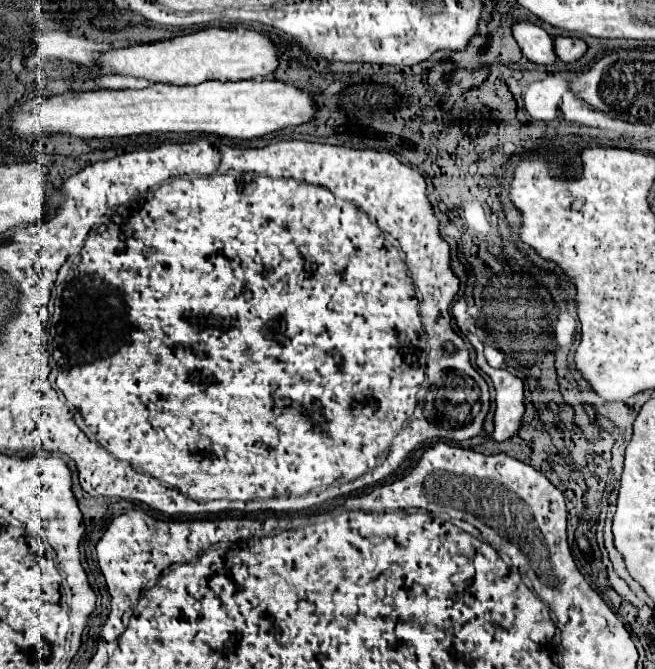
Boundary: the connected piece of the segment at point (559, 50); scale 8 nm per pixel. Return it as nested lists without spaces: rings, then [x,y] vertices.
[[[554,35],[554,49],[556,49],[556,57],[562,63],[570,63],[580,59],[586,53],[586,43],[578,37],[562,37],[562,35]]]

